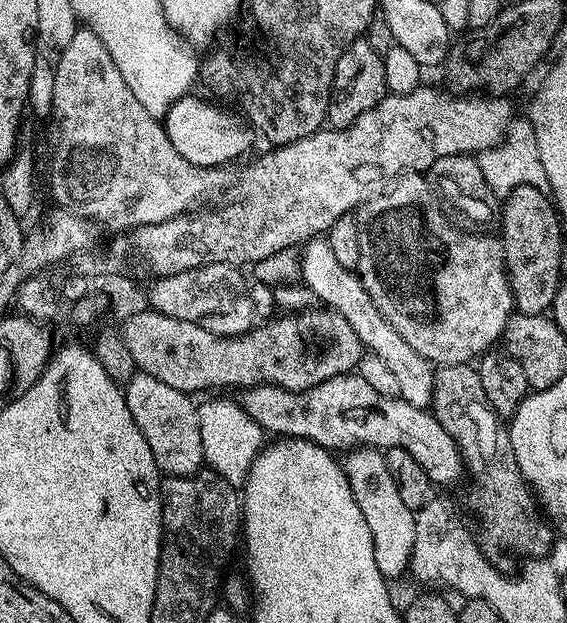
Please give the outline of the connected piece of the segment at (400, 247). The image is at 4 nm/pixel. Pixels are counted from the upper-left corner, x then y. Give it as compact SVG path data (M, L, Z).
M422 174L400 175L380 195L374 195L368 203L364 203L362 207L358 208L361 261L357 268L357 274L365 285L369 297L373 297L377 309L381 309L381 313L389 321L389 325L393 325L393 329L397 329L397 333L401 333L401 337L405 337L405 341L409 341L409 345L413 345L413 349L417 349L417 353L421 353L421 357L428 359L432 365L470 364L472 361L478 360L484 353L492 350L502 340L503 330L507 328L507 323L515 311L515 298L511 292L511 283L507 279L507 266L503 260L503 244L496 236L494 239L491 235L462 235L447 220L446 213L439 208L440 200L438 198L431 199L431 191L433 195L432 184Z

